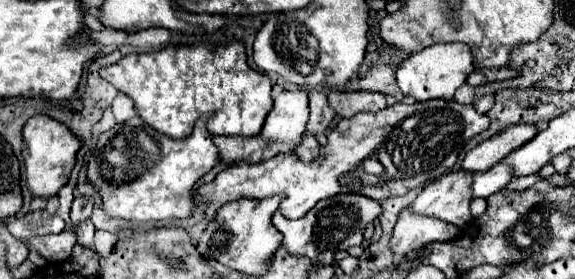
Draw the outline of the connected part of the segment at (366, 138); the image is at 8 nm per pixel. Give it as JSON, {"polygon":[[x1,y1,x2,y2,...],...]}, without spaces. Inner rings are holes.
{"polygon":[[429,100,425,104,421,102,397,102,395,106,389,106,389,108,383,108,381,112,377,114,367,114,367,112,361,112,357,114,355,118,349,118,349,120,341,120,337,124,335,130,327,130,327,136,329,136,329,144,321,148,321,156,311,162,311,164,305,164,301,162,295,154,291,156,283,156,283,154,277,154,261,164,237,164,237,168,227,168,223,172,217,174,217,178,205,186,201,186,197,192,199,196,205,198,205,220,211,222,215,220,215,214,219,208,223,208,225,204,229,202,237,202,237,200,243,200,243,198,269,198,269,196,283,196,281,200,281,206,279,206,279,212,289,218,289,220,295,220,295,218,301,218,305,216,311,208,315,208,315,204,319,200,327,200,327,198,333,198,337,194,363,194,367,198,373,198,377,202,383,202,387,198,395,198,395,196,405,196,409,190,425,184,425,182,431,182,431,180,437,180,439,176,447,174,455,162,457,162,457,156,461,152,461,148,473,138,477,136,479,132,483,132,485,128,489,126,489,118,487,116,481,116,475,112,473,106,461,106,453,100],[391,136,391,174,383,172,383,174,367,174,363,170,363,162,383,144,387,142]]}

